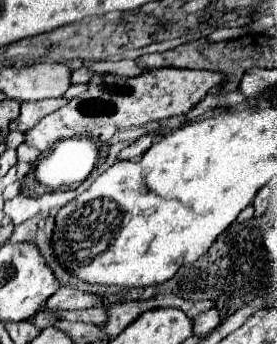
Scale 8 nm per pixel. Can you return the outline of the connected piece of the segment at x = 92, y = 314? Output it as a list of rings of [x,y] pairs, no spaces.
[[[91,307],[91,309],[83,309],[83,311],[61,311],[59,315],[61,315],[61,319],[67,319],[67,321],[103,325],[107,321],[107,307]]]

